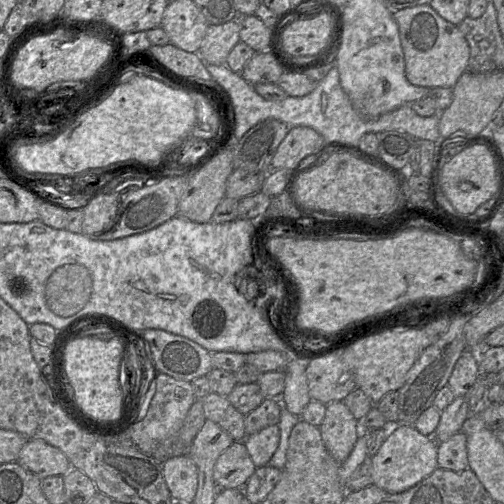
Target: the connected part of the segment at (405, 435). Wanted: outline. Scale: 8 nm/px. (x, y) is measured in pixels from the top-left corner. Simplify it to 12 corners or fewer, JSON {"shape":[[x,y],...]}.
{"shape":[[392,426],[369,457],[373,484],[410,489],[438,468],[433,437]]}

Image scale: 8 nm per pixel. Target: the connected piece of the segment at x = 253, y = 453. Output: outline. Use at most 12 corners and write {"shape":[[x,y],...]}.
{"shape":[[272,425],[243,441],[254,465],[268,464],[278,447]]}

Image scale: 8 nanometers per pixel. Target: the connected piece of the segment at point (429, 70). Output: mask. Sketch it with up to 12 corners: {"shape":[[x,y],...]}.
{"shape":[[430,4],[398,10],[407,80],[453,88],[469,45]]}

